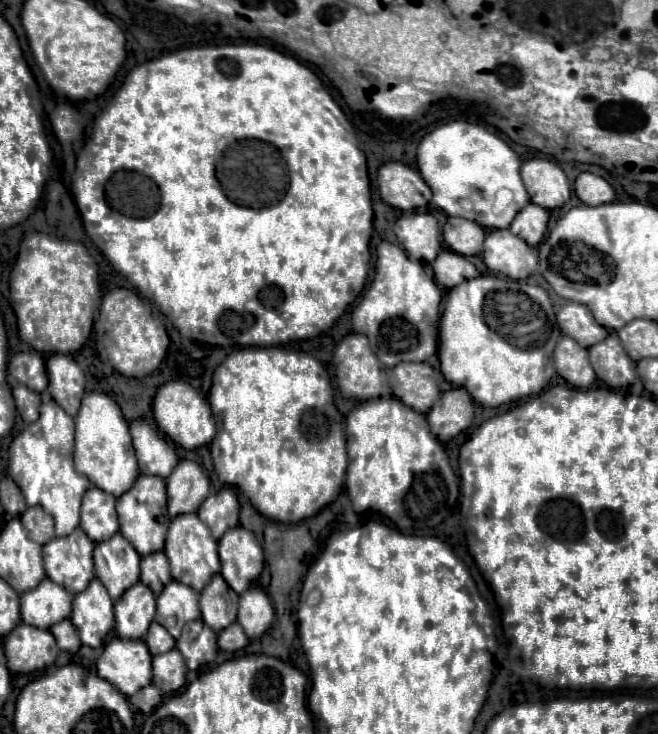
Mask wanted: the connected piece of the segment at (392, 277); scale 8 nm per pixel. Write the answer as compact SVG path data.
M390 242L376 248L376 274L352 312L354 332L368 336L378 360L392 368L398 362L424 362L436 354L436 322L440 318L442 294L436 282L406 252Z

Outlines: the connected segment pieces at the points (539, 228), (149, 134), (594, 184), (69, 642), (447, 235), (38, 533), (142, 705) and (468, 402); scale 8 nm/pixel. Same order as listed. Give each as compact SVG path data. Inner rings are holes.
M528 204L526 208L522 208L516 214L510 230L516 236L520 236L522 240L526 240L526 244L538 246L546 234L548 218L550 218L550 214L546 208L538 208L536 204Z
M262 44L186 47L136 66L134 72L130 72L130 76L124 80L122 88L116 92L108 108L95 120L93 133L77 157L72 196L82 214L88 236L96 238L94 244L110 260L116 272L120 272L142 296L150 298L160 308L160 312L170 318L170 322L184 338L195 342L212 346L280 346L294 340L314 338L320 332L328 330L346 312L361 295L367 281L372 236L372 200L366 158L358 147L354 128L310 68L300 64L291 55L282 54ZM214 160L216 164L222 164L222 172L218 172L218 180L222 180L222 184L214 176Z
M582 172L574 182L574 190L576 190L576 196L588 206L608 204L614 200L612 186L604 178L592 172Z
M62 620L62 622L58 622L58 624L54 624L52 628L50 628L50 632L54 634L54 638L58 640L58 646L60 646L60 650L66 650L66 652L78 652L78 648L82 646L82 642L78 640L78 632L76 632L76 628L72 626L72 622L70 620Z
M448 218L444 224L444 242L450 250L462 256L474 256L482 252L486 230L466 218Z
M30 506L22 516L20 522L28 528L30 538L36 544L46 544L48 540L54 538L54 520L50 514L44 512L40 506Z
M150 684L142 690L138 690L134 696L130 696L130 704L146 714L152 712L160 702L162 702L162 694L158 692L158 688L154 684Z
M452 388L440 396L438 404L434 404L426 418L432 434L440 442L448 442L472 424L472 396L464 388Z

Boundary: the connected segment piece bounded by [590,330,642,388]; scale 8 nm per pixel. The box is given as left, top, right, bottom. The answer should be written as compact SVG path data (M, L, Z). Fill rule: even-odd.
M610 330L606 340L590 348L590 364L610 388L628 388L634 380L642 380L636 372L638 362L626 356L618 340L618 330Z

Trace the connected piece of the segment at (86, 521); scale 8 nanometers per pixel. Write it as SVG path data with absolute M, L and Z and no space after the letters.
M90 488L84 498L82 498L82 514L80 514L80 528L90 536L92 542L102 542L110 540L118 532L118 514L116 514L116 498L110 496L108 492L102 492L100 488Z

